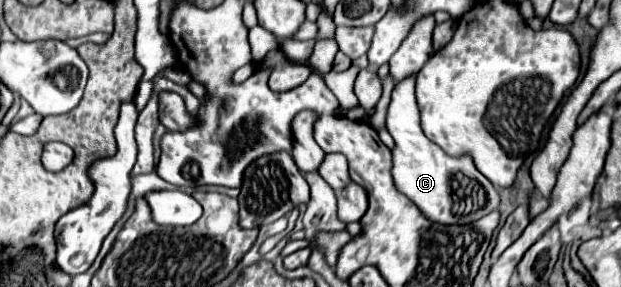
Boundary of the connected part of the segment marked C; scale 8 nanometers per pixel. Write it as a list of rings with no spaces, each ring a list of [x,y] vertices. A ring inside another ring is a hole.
[[[415,78],[397,82],[389,112],[387,130],[395,140],[393,180],[395,186],[423,212],[425,218],[445,226],[473,224],[499,206],[499,194],[493,184],[473,166],[471,158],[449,158],[435,142],[431,142],[419,124],[419,108],[415,102]]]

